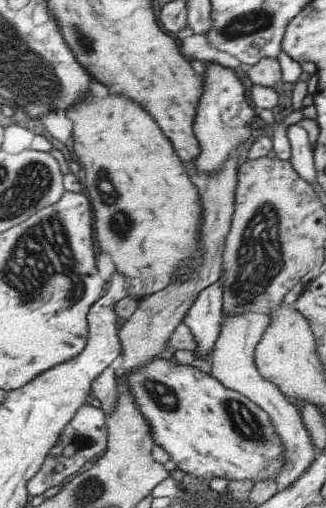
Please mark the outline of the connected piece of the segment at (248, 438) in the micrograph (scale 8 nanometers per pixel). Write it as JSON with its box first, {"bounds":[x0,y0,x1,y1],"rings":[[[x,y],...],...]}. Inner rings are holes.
{"bounds":[126,356,286,482],"rings":[[[158,356],[126,376],[136,401],[144,413],[155,445],[163,448],[168,459],[181,471],[208,482],[211,478],[231,480],[276,480],[286,463],[286,446],[278,435],[269,413],[248,396],[227,388],[221,380],[190,365],[177,363],[174,357]]]}

